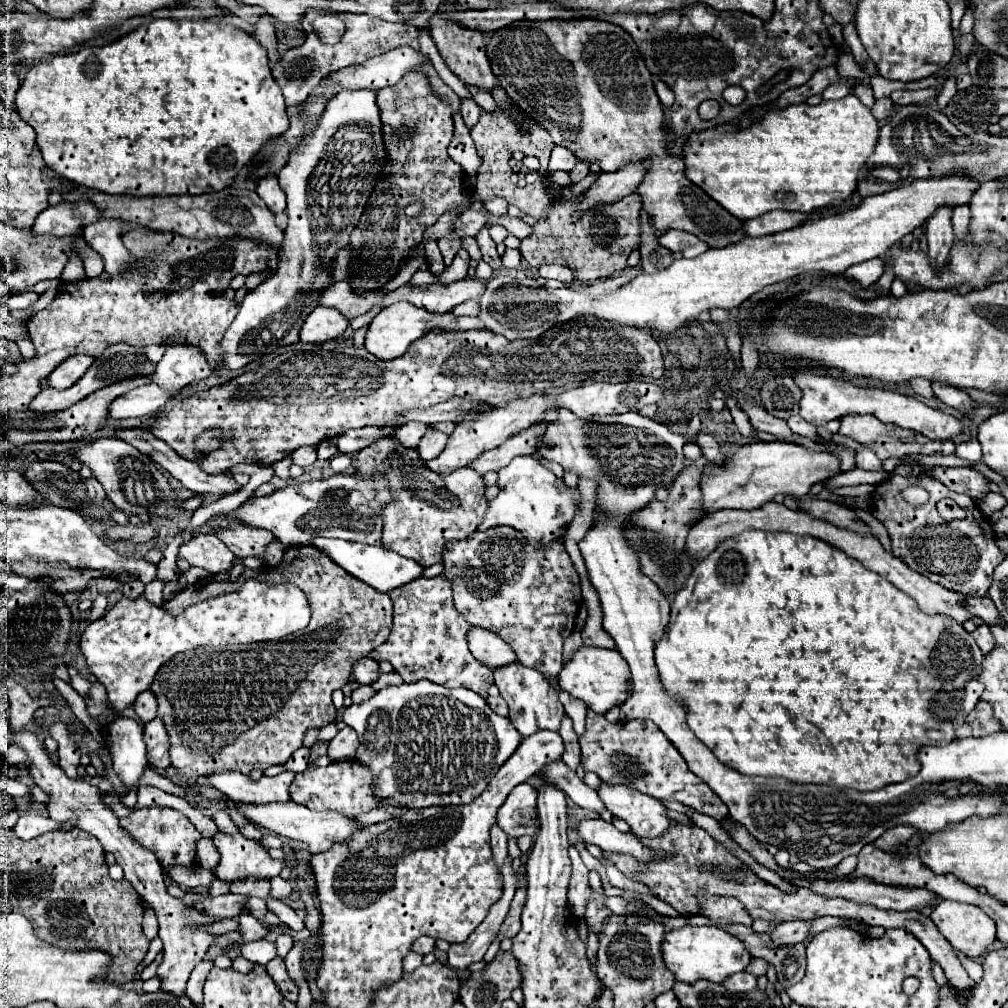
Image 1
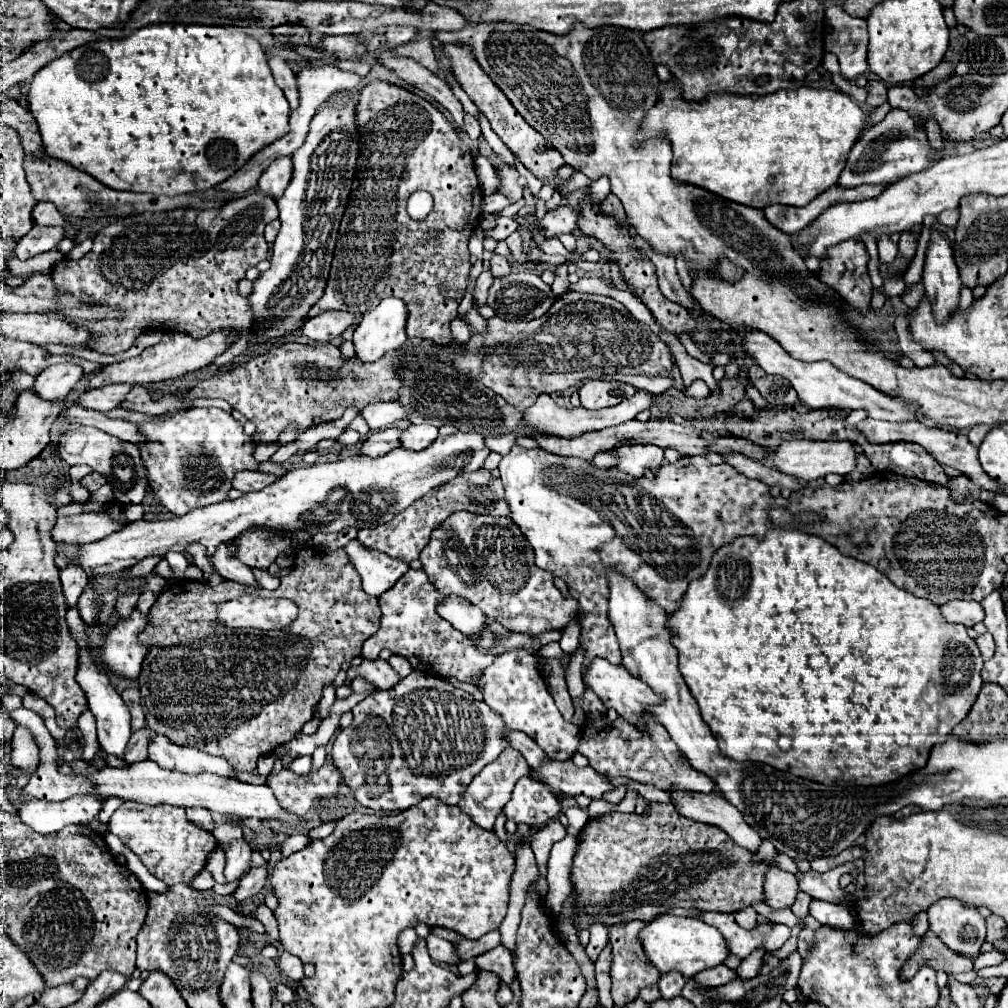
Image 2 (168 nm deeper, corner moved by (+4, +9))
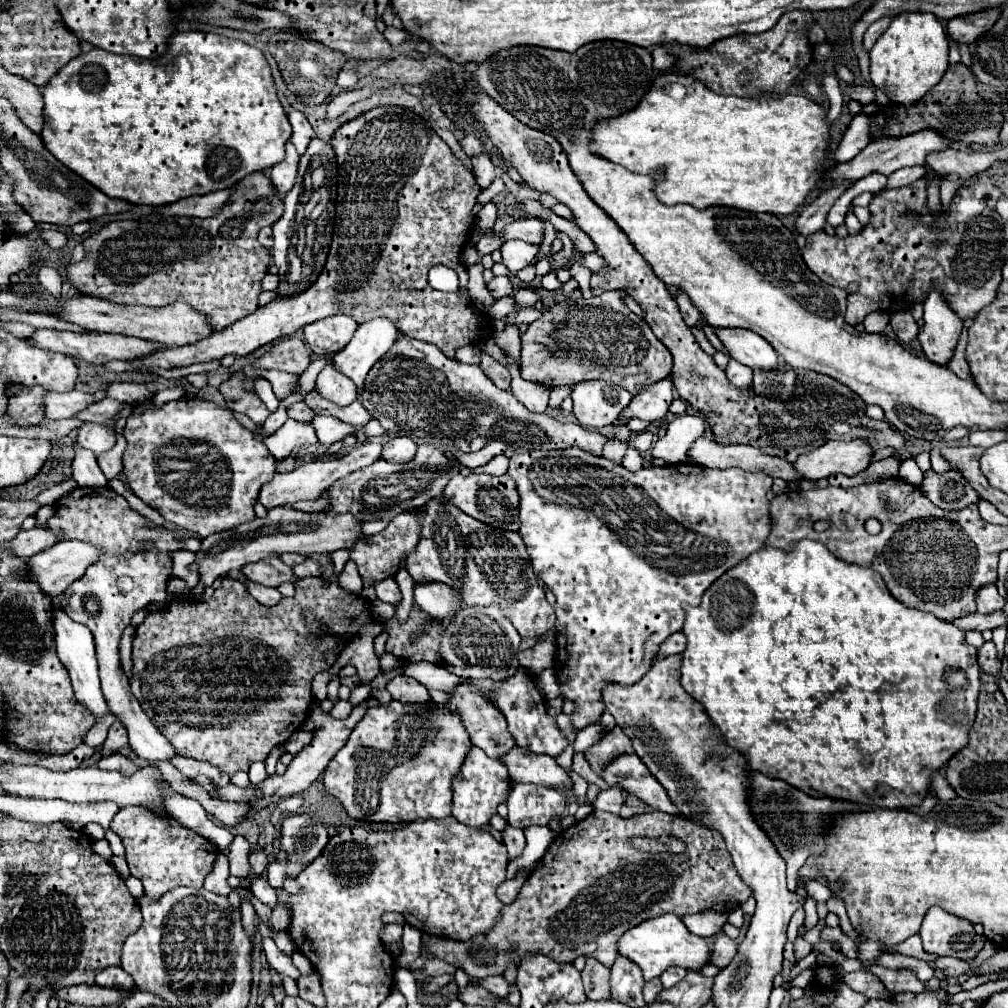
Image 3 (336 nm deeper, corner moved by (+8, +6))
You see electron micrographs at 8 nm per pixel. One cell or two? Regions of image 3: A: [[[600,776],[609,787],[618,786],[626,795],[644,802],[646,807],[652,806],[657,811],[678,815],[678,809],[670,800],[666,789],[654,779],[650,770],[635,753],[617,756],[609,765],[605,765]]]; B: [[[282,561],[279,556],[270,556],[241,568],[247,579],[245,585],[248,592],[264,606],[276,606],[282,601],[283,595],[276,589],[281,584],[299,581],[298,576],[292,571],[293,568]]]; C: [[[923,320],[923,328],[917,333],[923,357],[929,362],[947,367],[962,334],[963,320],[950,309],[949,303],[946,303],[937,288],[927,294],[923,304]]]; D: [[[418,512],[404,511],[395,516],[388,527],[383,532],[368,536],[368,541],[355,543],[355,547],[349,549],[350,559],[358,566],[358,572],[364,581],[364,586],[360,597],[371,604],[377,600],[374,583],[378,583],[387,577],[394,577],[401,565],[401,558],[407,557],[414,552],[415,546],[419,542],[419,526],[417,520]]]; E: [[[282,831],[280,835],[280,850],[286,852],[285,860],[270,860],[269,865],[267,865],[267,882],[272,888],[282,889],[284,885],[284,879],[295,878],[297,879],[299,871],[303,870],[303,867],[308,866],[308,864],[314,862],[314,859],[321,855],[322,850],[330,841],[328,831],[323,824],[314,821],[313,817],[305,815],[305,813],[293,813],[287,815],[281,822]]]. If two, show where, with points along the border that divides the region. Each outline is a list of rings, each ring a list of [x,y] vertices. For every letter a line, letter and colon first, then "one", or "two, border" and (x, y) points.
A: one
B: two, border (247, 580), (249, 579), (275, 588)
C: one
D: one
E: one

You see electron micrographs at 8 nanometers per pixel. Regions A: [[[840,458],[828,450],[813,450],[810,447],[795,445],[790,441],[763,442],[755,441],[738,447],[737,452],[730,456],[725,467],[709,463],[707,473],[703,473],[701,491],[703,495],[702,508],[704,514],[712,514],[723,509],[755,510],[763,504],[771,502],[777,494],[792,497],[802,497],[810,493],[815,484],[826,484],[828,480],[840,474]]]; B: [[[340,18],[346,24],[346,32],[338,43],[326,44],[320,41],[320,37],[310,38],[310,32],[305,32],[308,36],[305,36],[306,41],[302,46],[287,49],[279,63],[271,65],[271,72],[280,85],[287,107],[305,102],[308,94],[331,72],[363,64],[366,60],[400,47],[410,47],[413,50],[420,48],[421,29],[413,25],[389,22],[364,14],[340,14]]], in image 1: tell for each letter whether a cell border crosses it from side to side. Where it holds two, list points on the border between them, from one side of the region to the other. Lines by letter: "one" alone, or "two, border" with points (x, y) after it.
A: one
B: one

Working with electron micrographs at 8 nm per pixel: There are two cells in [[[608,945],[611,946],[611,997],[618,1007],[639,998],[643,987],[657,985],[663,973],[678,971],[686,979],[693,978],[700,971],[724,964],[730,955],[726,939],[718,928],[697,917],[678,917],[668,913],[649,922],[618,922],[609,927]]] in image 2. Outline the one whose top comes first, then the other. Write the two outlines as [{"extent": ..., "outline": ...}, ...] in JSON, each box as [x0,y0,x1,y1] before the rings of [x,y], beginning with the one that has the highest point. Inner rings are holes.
[{"extent":[639,914,730,979],"outline":[[[662,914],[647,922],[639,936],[648,959],[660,974],[678,971],[686,979],[693,978],[700,971],[724,964],[730,955],[730,948],[727,948],[726,939],[723,939],[720,930],[697,917]]]},{"extent":[608,920,661,1007],"outline":[[[633,920],[630,922],[618,922],[613,927],[609,927],[608,945],[611,946],[611,997],[618,1007],[629,1005],[639,998],[639,991],[643,987],[657,985],[661,974],[656,966],[650,962],[639,934],[646,927],[647,922]]]}]

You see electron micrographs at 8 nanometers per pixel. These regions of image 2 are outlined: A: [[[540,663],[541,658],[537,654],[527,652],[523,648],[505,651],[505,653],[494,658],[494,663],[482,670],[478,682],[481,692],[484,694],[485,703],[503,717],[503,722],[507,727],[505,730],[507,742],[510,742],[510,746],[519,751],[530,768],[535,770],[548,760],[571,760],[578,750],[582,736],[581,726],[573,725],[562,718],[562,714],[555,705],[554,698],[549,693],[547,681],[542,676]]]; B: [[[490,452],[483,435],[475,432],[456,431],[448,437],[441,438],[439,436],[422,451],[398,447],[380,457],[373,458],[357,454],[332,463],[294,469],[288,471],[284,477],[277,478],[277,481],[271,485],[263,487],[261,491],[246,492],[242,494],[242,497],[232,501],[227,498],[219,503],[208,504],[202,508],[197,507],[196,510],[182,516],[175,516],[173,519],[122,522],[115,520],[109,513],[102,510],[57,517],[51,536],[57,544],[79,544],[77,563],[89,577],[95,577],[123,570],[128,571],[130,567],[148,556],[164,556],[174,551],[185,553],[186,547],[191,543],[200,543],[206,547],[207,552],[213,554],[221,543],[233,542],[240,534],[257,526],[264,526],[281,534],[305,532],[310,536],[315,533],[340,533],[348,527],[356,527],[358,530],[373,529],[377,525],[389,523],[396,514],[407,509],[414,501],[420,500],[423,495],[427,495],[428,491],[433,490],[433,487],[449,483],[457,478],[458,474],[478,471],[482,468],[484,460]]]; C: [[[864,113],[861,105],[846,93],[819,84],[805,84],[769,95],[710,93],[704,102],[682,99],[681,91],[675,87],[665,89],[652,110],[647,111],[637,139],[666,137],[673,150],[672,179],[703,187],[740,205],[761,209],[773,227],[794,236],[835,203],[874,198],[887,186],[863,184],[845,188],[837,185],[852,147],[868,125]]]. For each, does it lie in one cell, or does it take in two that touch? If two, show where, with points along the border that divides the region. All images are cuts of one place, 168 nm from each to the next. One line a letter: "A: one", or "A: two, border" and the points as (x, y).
A: two, border (507, 728), (521, 730), (527, 734), (549, 759)
B: two, border (129, 524), (126, 524), (115, 533), (108, 534), (104, 538), (80, 545)
C: two, border (836, 185), (833, 184), (802, 206), (775, 203), (766, 206), (762, 210)

